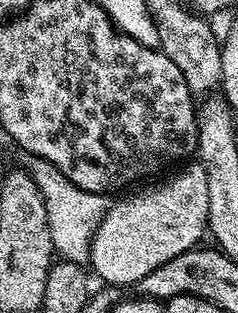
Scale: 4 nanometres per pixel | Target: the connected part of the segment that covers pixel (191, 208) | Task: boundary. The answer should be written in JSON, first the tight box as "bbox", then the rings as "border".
{"bbox":[89,161,208,287],"border":[[[192,161],[184,169],[162,182],[144,188],[136,195],[124,199],[109,208],[104,219],[100,222],[99,229],[92,239],[89,262],[94,267],[97,275],[104,279],[112,287],[118,285],[130,285],[140,282],[142,277],[160,268],[162,264],[169,263],[176,256],[186,251],[193,250],[202,235],[205,236],[208,214],[208,179],[203,165],[198,161]]]}

